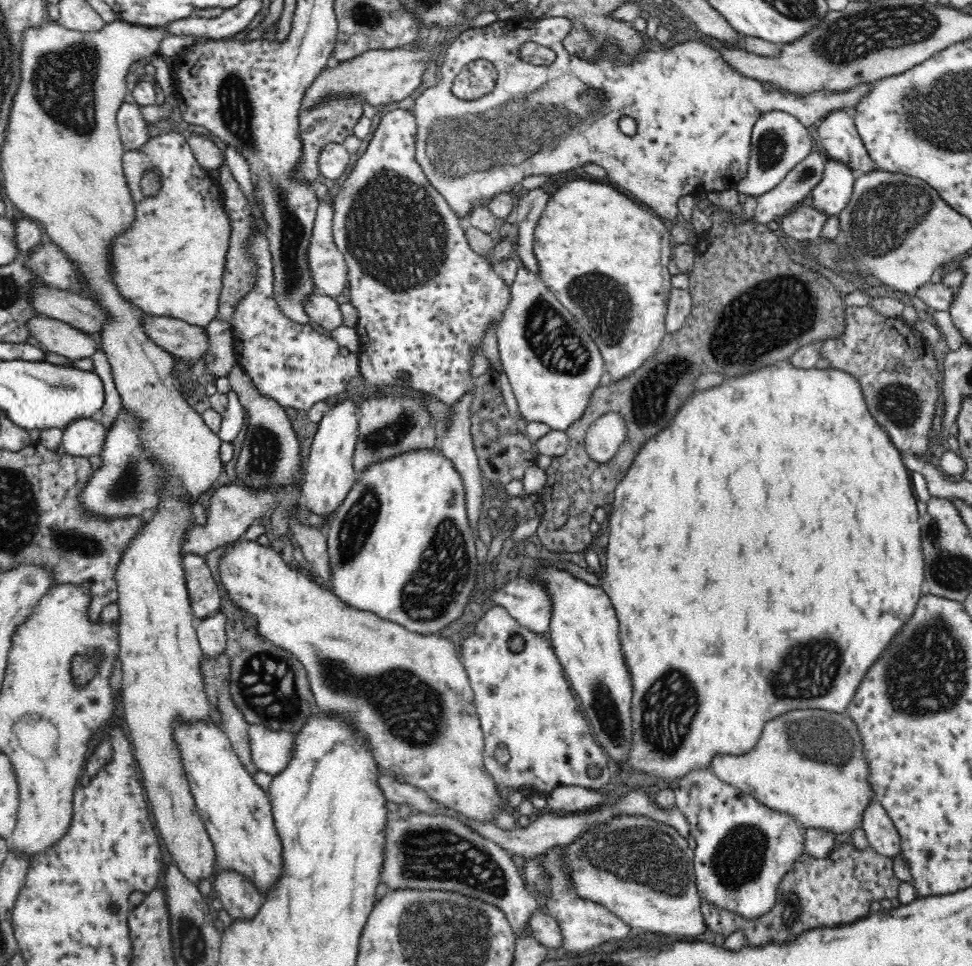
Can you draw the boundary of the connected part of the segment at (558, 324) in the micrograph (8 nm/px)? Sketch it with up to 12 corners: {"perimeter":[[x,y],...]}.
{"perimeter":[[526,267],[497,326],[527,422],[565,431],[604,360]]}

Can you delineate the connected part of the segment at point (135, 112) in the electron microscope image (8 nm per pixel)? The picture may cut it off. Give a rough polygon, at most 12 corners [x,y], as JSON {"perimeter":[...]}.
{"perimeter":[[122,103],[117,127],[124,152],[152,138],[136,103]]}

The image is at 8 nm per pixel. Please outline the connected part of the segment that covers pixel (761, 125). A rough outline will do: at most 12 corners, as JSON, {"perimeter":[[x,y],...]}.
{"perimeter":[[791,114],[754,123],[748,172],[735,189],[758,198],[812,152]]}

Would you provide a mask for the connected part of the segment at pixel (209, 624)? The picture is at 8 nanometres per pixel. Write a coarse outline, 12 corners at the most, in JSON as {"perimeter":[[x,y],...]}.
{"perimeter":[[220,612],[196,619],[203,659],[213,661],[227,647],[226,619]]}

